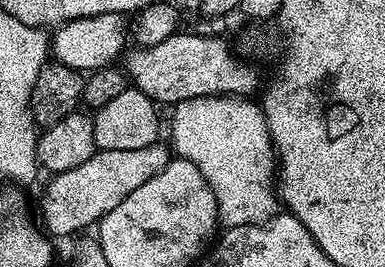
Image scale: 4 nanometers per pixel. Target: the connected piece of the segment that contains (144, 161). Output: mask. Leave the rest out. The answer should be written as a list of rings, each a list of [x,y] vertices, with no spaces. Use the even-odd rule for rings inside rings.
[[[154,143],[137,150],[96,148],[94,155],[85,159],[81,167],[54,174],[39,201],[39,213],[43,216],[42,228],[52,238],[67,237],[70,233],[79,235],[87,231],[82,229],[87,229],[90,225],[92,228],[105,214],[113,211],[113,207],[121,203],[121,199],[133,195],[137,187],[145,187],[145,183],[153,179],[153,175],[157,175],[166,167],[167,162],[172,160],[172,150],[166,144],[161,144]]]

